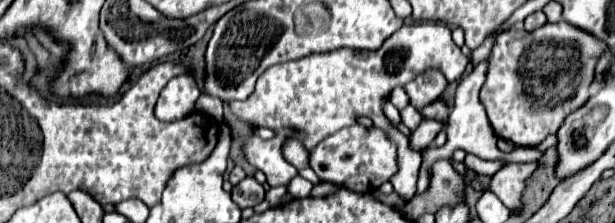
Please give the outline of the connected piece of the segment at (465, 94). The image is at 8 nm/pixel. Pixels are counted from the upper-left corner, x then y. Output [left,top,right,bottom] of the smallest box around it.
[416,60,543,194]

